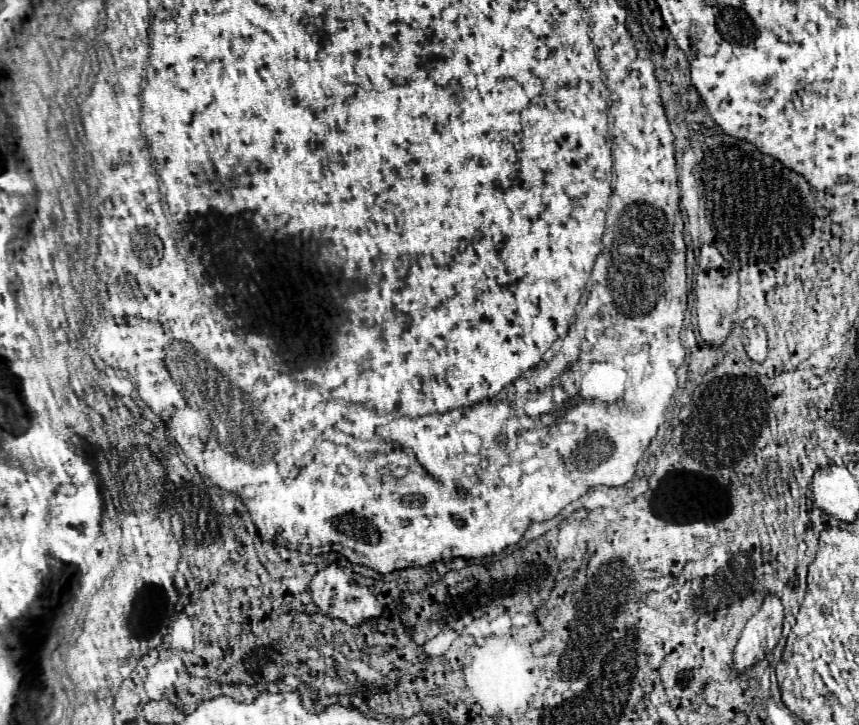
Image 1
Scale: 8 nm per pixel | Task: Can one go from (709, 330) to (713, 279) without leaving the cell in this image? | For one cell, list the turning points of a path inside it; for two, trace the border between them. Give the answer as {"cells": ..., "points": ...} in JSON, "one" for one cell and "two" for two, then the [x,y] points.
{"cells":"one","points":[[704,305]]}

